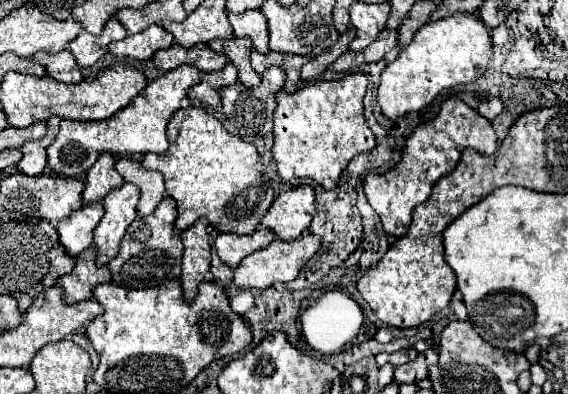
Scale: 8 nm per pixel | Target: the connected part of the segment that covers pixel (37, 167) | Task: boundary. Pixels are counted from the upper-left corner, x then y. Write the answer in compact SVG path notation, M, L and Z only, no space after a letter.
M49 118L47 120L47 134L41 138L41 140L33 140L33 142L27 142L21 146L21 152L23 152L23 158L19 160L17 164L17 170L27 174L27 176L39 176L43 174L45 166L47 166L47 146L55 140L57 136L57 130L59 130L59 118Z

